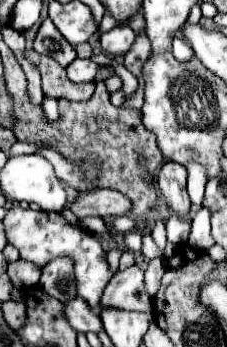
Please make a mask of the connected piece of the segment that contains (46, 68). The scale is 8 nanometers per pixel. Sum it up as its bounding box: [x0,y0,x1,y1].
[27,49,95,101]

